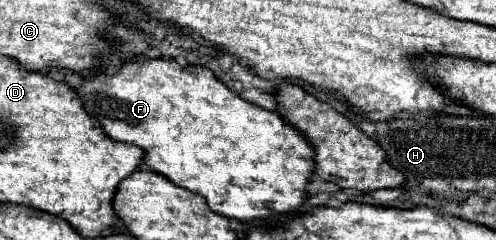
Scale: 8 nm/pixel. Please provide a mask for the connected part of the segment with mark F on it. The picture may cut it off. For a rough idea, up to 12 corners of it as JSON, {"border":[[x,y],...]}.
{"border":[[206,67],[74,87],[112,141],[224,217],[290,213],[314,153]]}

